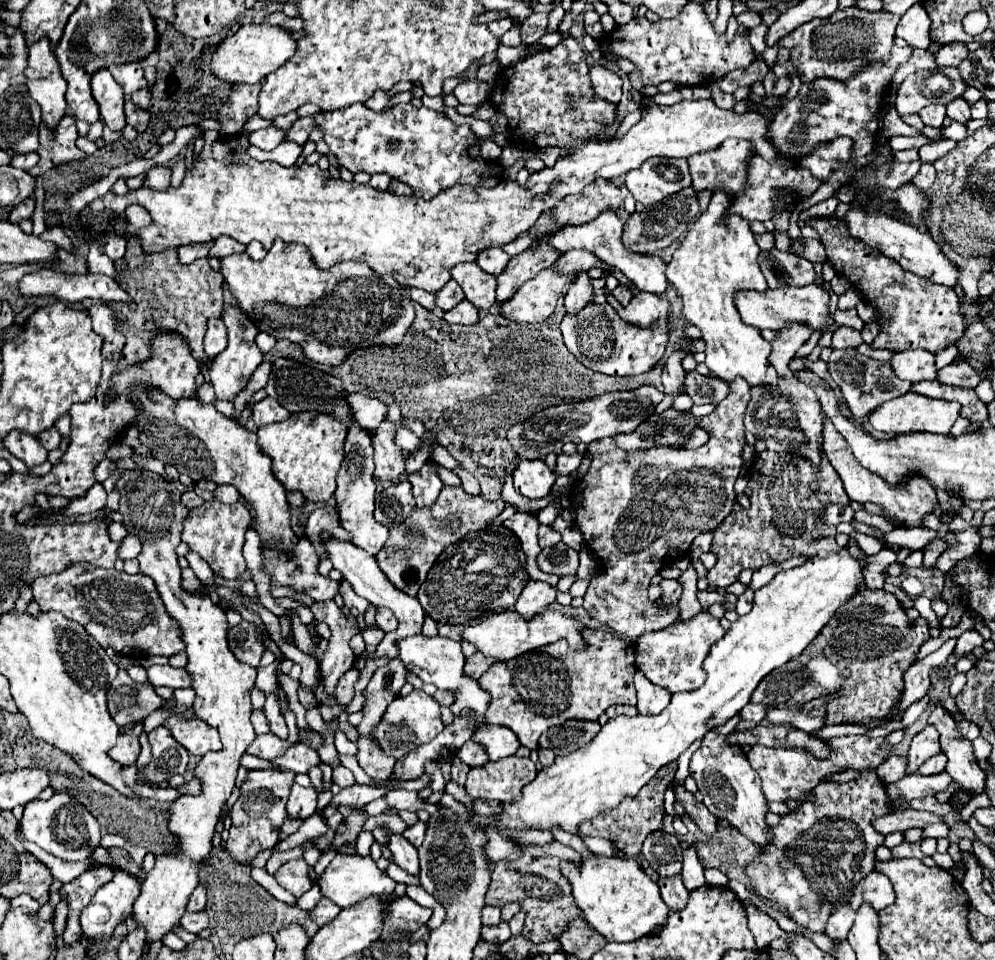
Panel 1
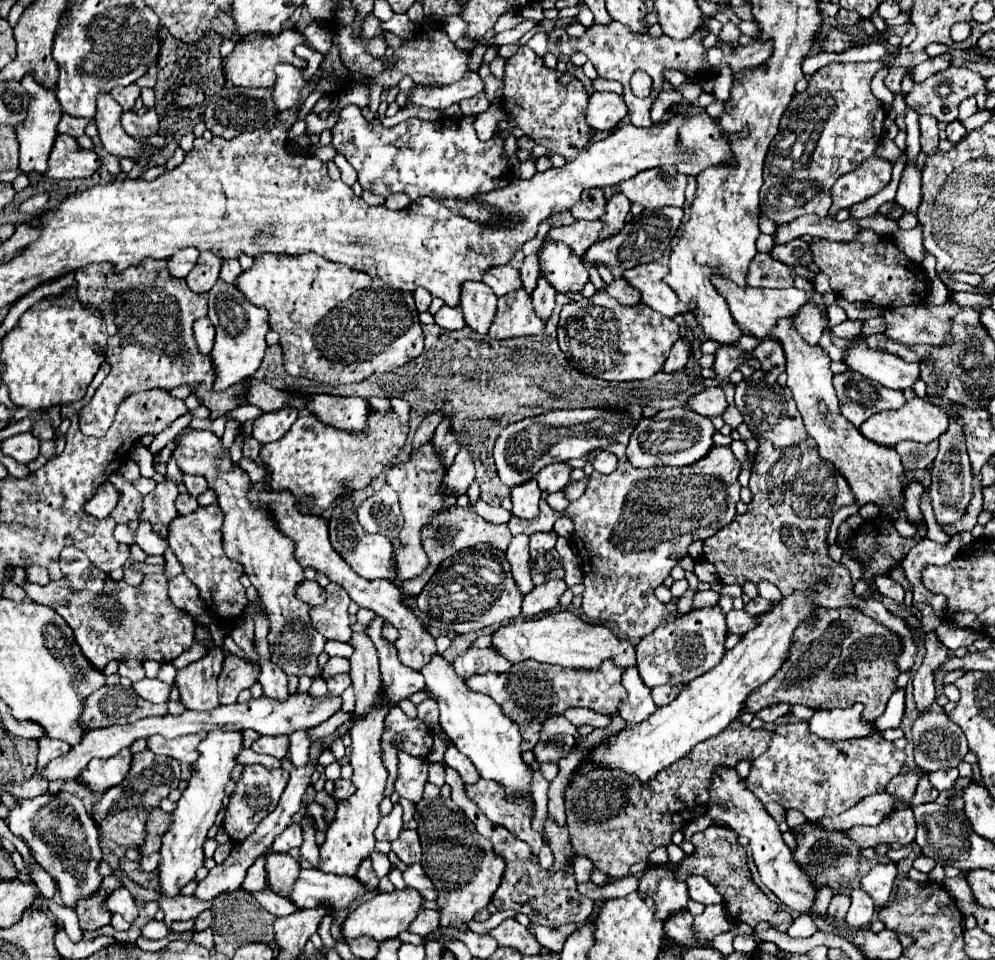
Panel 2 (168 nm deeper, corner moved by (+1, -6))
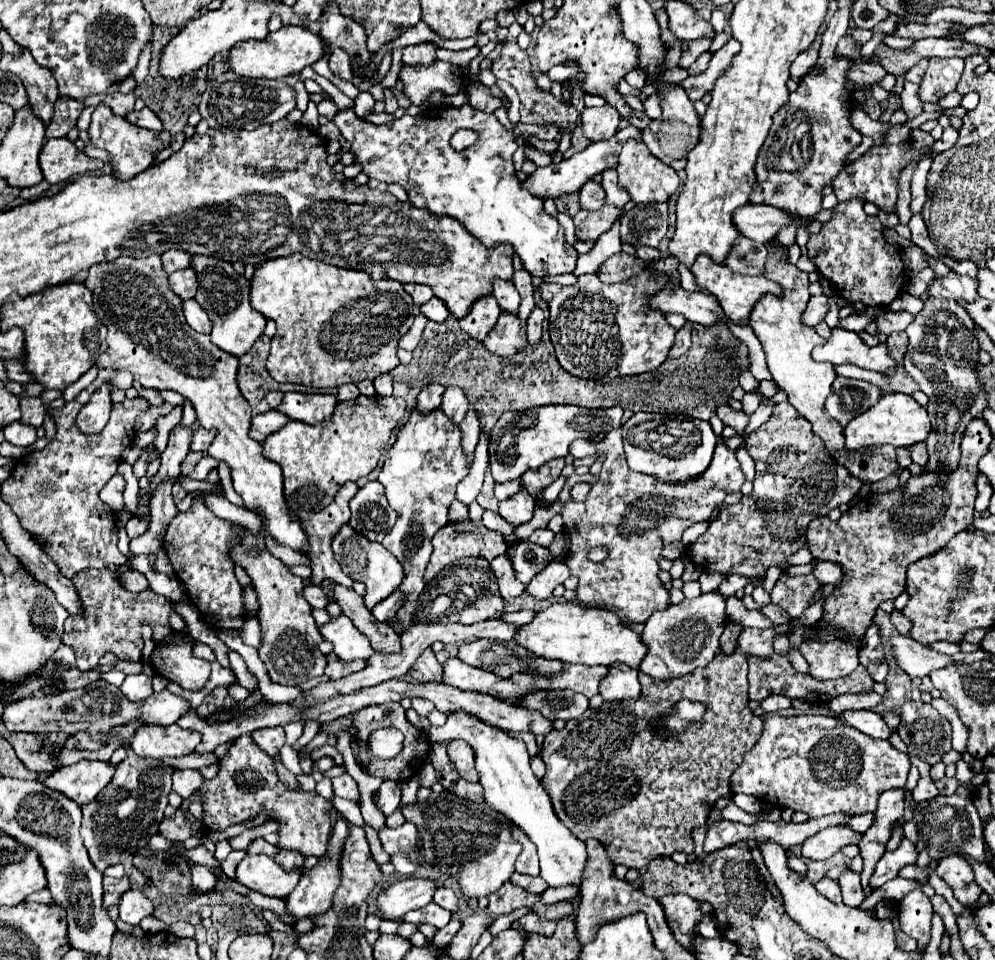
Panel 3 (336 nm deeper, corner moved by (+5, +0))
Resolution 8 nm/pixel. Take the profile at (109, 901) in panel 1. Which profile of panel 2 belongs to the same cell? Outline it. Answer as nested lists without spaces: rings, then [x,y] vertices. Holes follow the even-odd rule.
[[[123,886],[113,890],[113,894],[109,894],[109,898],[105,898],[103,908],[107,908],[111,914],[121,914],[127,922],[135,920],[137,914],[139,914],[139,908],[137,908],[133,896]]]

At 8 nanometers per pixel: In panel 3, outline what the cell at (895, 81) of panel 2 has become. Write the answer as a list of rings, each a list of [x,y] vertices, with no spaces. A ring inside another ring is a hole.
[[[857,62],[853,64],[849,70],[847,70],[847,78],[851,82],[857,82],[857,84],[877,84],[881,82],[881,78],[885,76],[887,72],[879,66],[879,64],[871,64],[871,62]]]

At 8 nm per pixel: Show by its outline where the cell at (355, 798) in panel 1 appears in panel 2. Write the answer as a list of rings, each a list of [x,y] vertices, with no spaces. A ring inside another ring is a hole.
[[[403,752],[399,756],[399,774],[393,782],[393,788],[401,798],[419,802],[427,776],[429,776],[429,760]]]

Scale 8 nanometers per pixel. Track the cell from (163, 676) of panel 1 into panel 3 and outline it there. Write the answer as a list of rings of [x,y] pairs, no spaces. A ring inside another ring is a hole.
[[[137,674],[137,676],[127,676],[125,682],[121,684],[121,692],[129,702],[137,702],[137,700],[145,700],[153,694],[151,688],[151,678],[147,678],[145,674]]]

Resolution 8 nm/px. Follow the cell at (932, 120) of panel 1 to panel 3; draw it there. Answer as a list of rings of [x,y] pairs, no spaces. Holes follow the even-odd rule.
[[[921,158],[911,180],[911,214],[921,214],[925,204],[925,178],[931,168],[931,158]]]

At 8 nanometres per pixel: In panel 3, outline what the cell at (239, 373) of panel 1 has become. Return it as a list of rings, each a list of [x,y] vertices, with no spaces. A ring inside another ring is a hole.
[[[195,254],[191,266],[197,272],[199,282],[195,300],[207,310],[213,324],[211,342],[221,350],[235,354],[237,358],[243,356],[245,352],[249,352],[249,348],[263,334],[265,328],[265,316],[249,304],[249,280],[245,276],[239,276],[229,262],[213,256]]]

